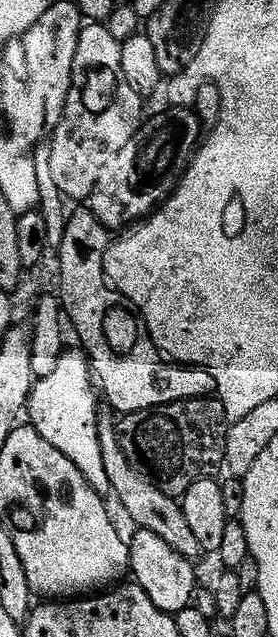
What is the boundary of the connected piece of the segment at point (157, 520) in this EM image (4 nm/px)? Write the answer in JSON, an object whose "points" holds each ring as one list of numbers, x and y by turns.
{"points":[[99,411,98,433,100,434,100,454,104,454,104,470,108,473,110,490,115,497,118,495,123,510,138,523,137,527,141,531,156,534,156,538,168,542,168,546,172,546,176,554,180,554,188,561,197,561,197,556,203,555,202,547,200,542,196,542,192,530,188,527,181,503,175,497,161,492,145,474,133,468,128,462,128,454,124,454,120,446,118,426,113,411]]}

